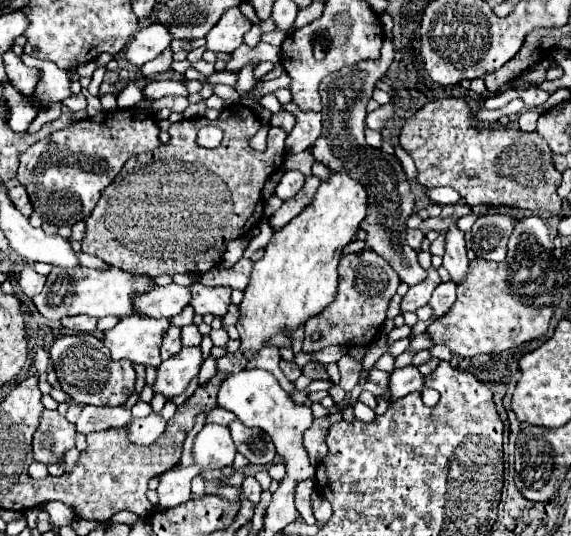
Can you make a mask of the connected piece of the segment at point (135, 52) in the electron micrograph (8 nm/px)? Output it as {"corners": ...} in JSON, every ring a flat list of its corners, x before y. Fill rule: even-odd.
{"corners":[[153,22,145,28,141,28,131,44,127,46,127,60,143,66,145,62,157,58,165,48,169,48,169,44,173,42,173,36,169,32,169,26,161,24,161,22]]}

